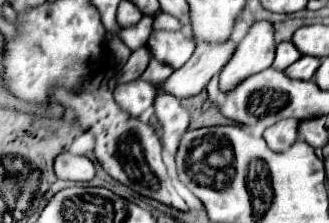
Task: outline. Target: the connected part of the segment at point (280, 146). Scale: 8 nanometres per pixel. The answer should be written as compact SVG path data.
M281 120L273 126L269 126L263 132L263 138L273 152L285 152L299 138L299 122L297 120Z

